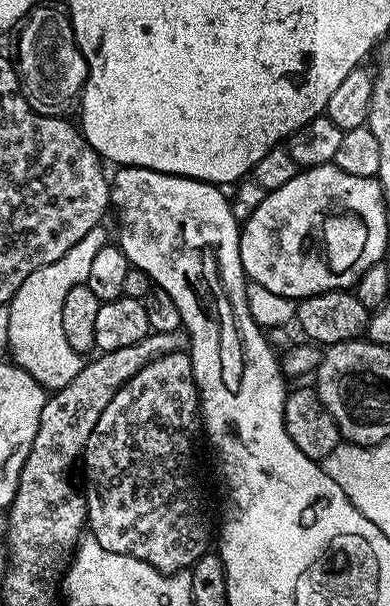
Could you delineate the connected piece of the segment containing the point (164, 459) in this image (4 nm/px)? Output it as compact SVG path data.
M176 352L160 356L146 364L143 369L118 393L114 393L114 401L102 409L102 417L98 417L98 425L94 425L94 433L90 433L90 441L84 447L82 456L82 483L86 488L88 500L88 522L87 530L91 538L102 545L110 553L129 555L135 559L146 561L154 569L171 573L174 571L187 571L194 566L201 557L209 550L208 547L208 515L204 512L204 495L200 492L200 479L196 476L196 431L201 430L202 420L200 418L200 392L196 390L196 378L192 369L192 360L185 352Z

